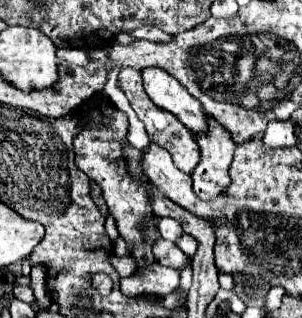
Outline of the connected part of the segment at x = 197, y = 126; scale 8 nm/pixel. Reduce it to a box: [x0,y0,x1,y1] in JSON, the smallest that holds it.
[142,67,208,133]

